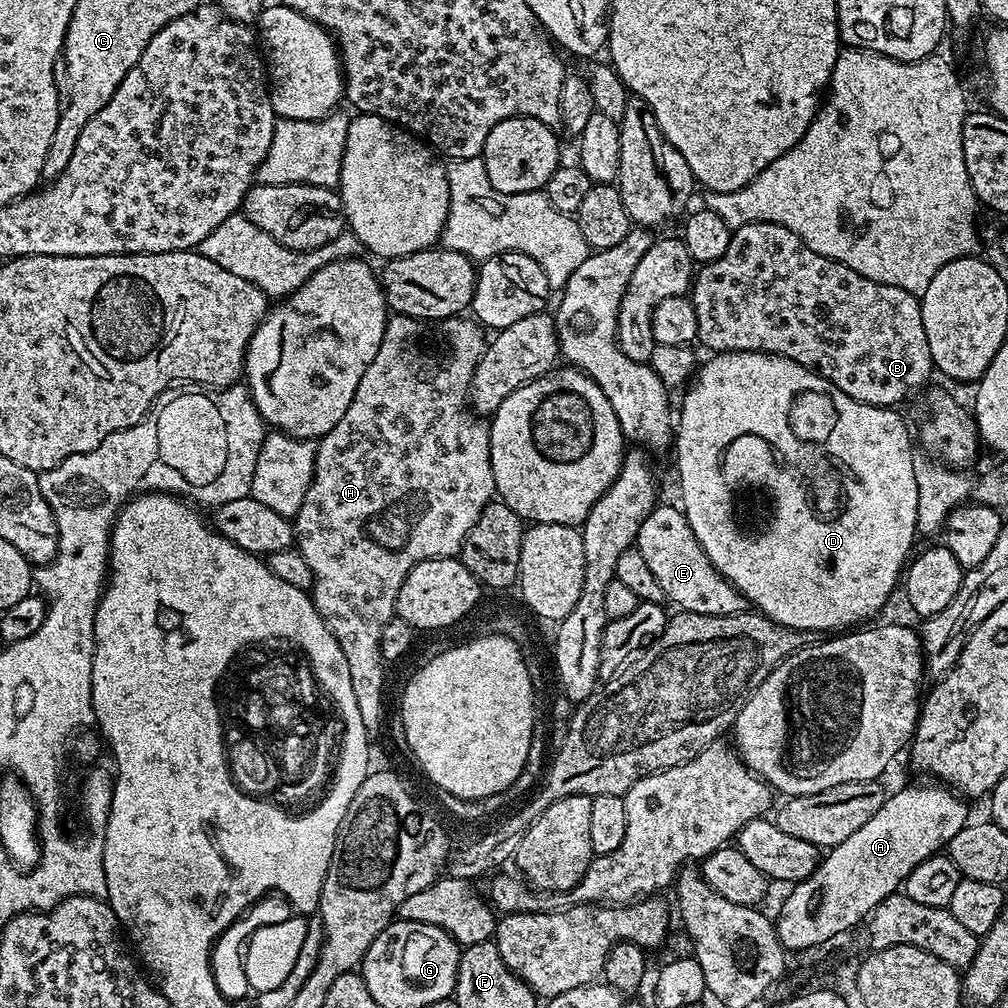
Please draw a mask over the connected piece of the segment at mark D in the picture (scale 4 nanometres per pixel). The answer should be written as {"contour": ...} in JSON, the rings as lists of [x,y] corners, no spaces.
{"contour":[[[717,352],[709,357],[705,364],[703,361],[699,365],[694,379],[683,393],[684,405],[678,408],[678,427],[674,432],[676,476],[680,479],[679,503],[706,558],[725,580],[729,580],[744,595],[755,611],[795,632],[836,634],[871,621],[868,619],[883,610],[892,591],[895,588],[897,591],[909,559],[908,551],[918,539],[918,489],[911,462],[914,444],[908,441],[908,428],[900,424],[897,409],[866,405],[855,400],[817,372],[811,372],[806,366],[785,356],[769,352]]]}

